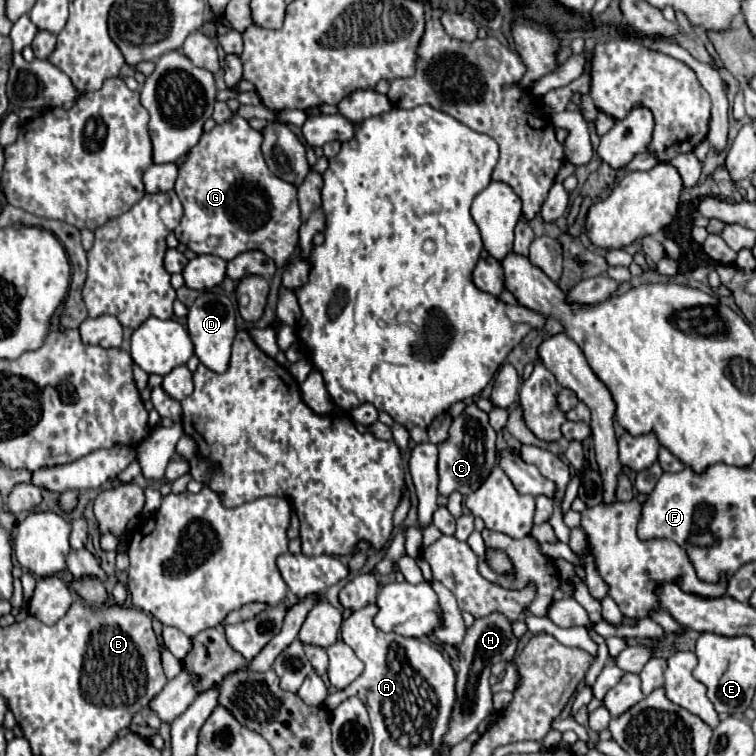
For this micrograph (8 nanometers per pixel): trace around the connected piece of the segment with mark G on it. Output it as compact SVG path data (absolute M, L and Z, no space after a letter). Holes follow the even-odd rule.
M234 115L204 133L198 145L188 151L174 187L184 205L184 217L174 233L190 251L198 255L210 253L230 261L238 253L260 249L278 267L290 261L300 229L298 191L270 173L260 145L262 133L254 131L246 119ZM212 237L220 237L218 247L208 247L208 239Z

